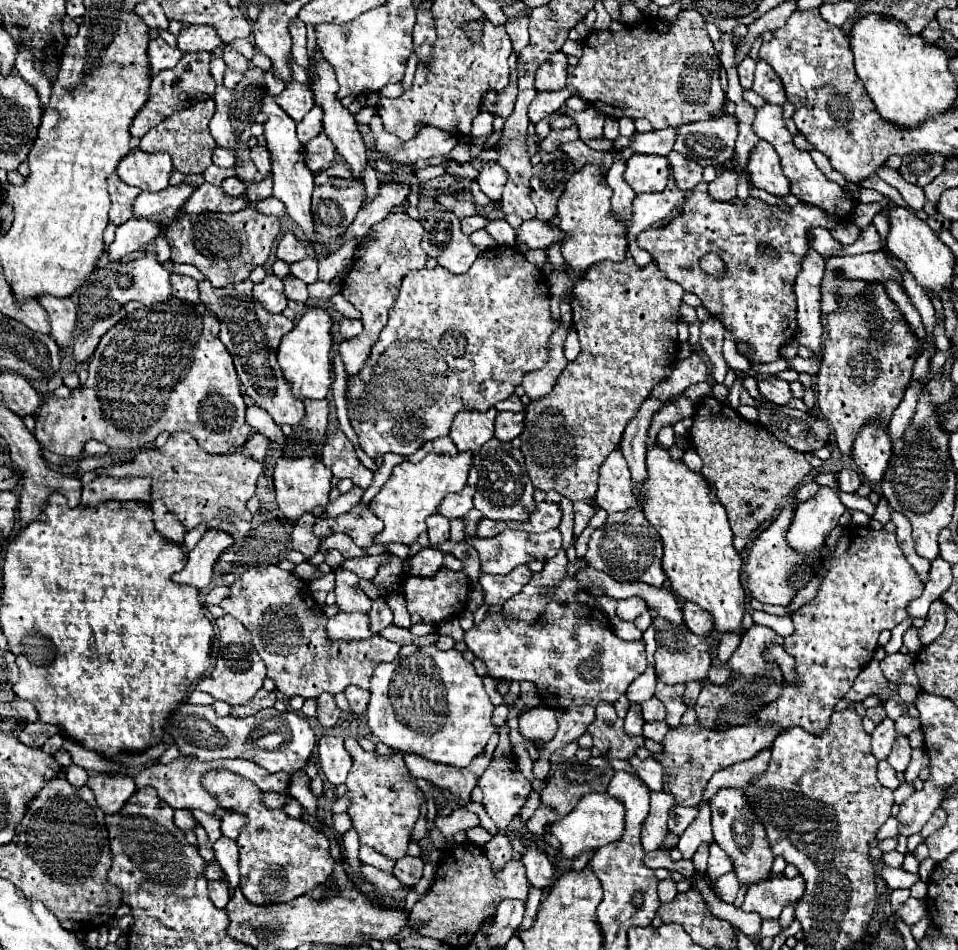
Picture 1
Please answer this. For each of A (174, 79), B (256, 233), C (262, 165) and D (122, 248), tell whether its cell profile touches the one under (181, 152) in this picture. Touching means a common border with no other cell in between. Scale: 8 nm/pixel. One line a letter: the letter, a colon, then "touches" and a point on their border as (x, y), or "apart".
A: touches (171, 114)
B: apart
C: apart
D: apart

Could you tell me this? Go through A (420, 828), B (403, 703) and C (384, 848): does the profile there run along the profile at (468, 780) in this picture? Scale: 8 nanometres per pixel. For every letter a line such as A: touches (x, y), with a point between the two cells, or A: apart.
A: apart
B: touches (450, 763)
C: touches (406, 766)

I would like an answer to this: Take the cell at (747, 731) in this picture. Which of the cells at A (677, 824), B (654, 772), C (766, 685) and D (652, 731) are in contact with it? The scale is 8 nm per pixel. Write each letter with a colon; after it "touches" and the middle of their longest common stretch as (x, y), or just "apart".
A: touches (685, 806)
B: touches (663, 768)
C: touches (723, 728)
D: touches (665, 735)

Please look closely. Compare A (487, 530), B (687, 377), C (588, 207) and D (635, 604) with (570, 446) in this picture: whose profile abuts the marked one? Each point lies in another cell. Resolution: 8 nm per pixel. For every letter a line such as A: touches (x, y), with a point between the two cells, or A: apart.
A: apart
B: touches (654, 385)
C: touches (609, 260)
D: apart

